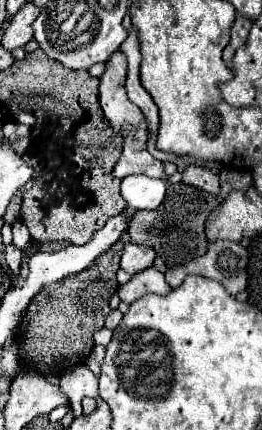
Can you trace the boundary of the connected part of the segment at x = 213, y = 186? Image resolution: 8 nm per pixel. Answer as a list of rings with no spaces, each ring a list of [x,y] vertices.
[[[188,166],[182,172],[182,182],[196,186],[200,190],[206,190],[210,194],[218,194],[220,190],[220,182],[218,182],[218,174],[214,174],[212,170],[204,168],[204,166]]]

